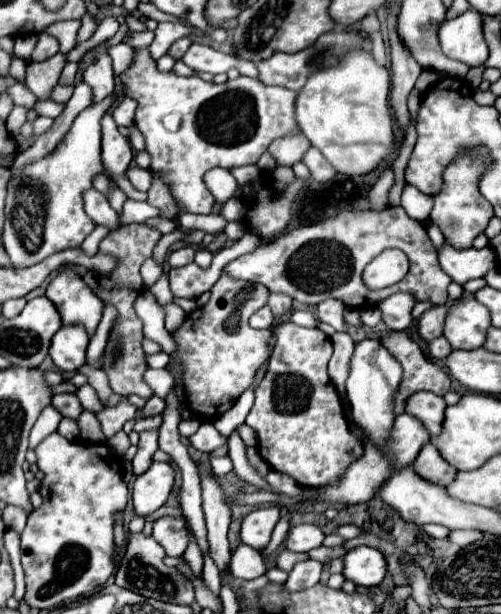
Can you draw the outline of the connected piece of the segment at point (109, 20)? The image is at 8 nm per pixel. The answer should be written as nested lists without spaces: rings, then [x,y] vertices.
[[[113,16],[106,17],[101,23],[98,25],[93,36],[81,43],[81,45],[77,45],[73,51],[69,51],[69,57],[67,57],[67,63],[71,63],[71,61],[75,61],[77,63],[77,59],[81,59],[81,55],[83,55],[83,51],[89,51],[106,41],[107,39],[113,37],[116,34],[120,26],[120,23]]]

